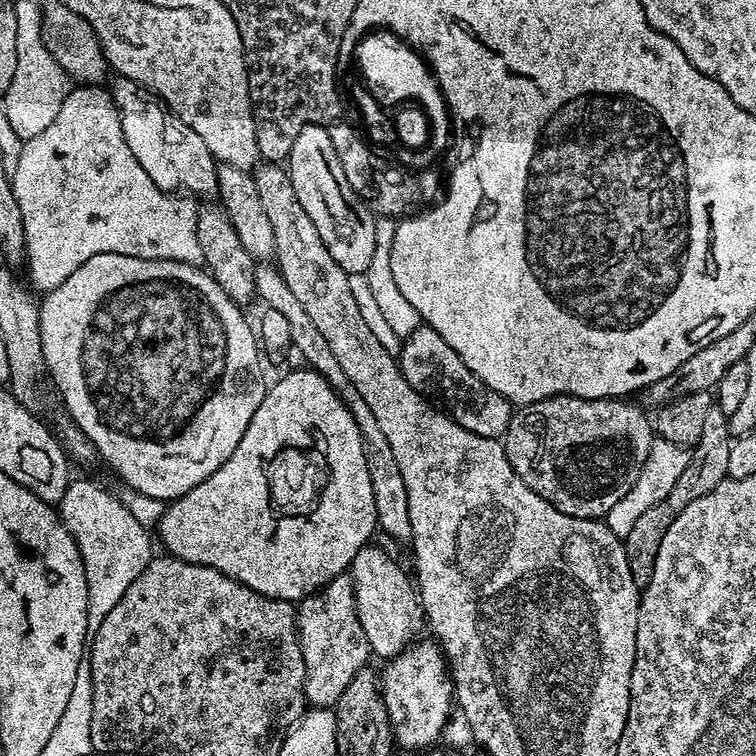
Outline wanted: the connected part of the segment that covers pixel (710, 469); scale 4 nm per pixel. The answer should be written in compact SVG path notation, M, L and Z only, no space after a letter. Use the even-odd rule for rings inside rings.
M715 404L705 415L702 425L702 436L689 453L686 469L682 470L679 478L675 479L673 490L662 503L656 503L634 522L633 529L626 537L623 537L627 562L630 565L631 574L634 575L636 584L641 586L648 583L653 572L654 559L658 554L658 546L662 544L662 537L670 528L671 522L682 510L694 502L695 499L714 490L720 481L729 477L730 450L732 449L732 437L729 434L728 418Z

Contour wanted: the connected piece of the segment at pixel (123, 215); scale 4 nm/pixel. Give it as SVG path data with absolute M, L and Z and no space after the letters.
M100 86L73 87L58 109L58 118L54 118L42 134L24 141L18 166L10 172L14 198L18 198L18 210L24 223L26 269L32 275L31 287L40 288L41 293L62 286L62 282L66 282L82 262L94 258L94 254L113 252L197 266L204 263L196 233L197 205L183 195L169 194L154 186L146 170L138 166L138 158L130 154L130 146L126 146L120 110L112 101L111 91L102 89Z

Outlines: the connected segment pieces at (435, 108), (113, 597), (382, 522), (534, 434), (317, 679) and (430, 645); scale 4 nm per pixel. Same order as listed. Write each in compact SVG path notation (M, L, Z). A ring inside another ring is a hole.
M368 24L368 28L352 40L352 48L348 48L348 52L338 50L337 64L343 73L348 72L348 81L345 79L342 84L346 94L340 97L340 107L347 123L363 130L370 142L386 142L392 138L390 126L396 126L396 110L400 104L404 104L410 96L422 98L434 124L434 138L430 138L428 154L440 154L448 136L448 105L444 103L432 69L424 57L412 49L404 32L394 32L392 24Z
M69 479L66 494L58 505L60 520L70 530L74 542L78 546L78 554L86 570L86 634L92 637L102 626L102 618L122 602L122 594L130 590L130 582L146 570L152 561L154 549L149 529L143 528L130 514L130 510L122 502L118 502L115 491L103 488L92 480Z
M257 263L254 282L256 283L256 296L264 299L263 303L267 307L275 310L282 318L286 318L293 349L297 353L300 351L300 356L304 359L301 361L319 376L326 378L326 382L336 391L338 398L346 406L346 410L350 410L362 434L362 454L366 454L366 466L370 470L370 486L374 489L374 510L379 531L383 535L394 538L397 542L411 541L410 502L406 499L406 482L402 482L402 474L398 471L398 461L394 458L394 449L390 447L386 434L382 434L378 426L378 418L374 418L374 413L370 410L370 406L366 406L362 394L354 390L354 382L350 382L342 366L338 366L338 361L335 360L330 345L326 343L326 338L322 338L322 333L314 327L314 321L307 316L306 310L299 304L298 297L290 291L290 286L286 286L286 278L282 278L280 269L275 263Z
M562 395L517 407L502 437L504 453L510 466L514 466L514 474L518 474L534 494L546 498L554 510L562 510L562 514L583 520L607 517L610 506L634 486L654 439L654 424L649 413L647 416L630 401L628 398L587 400L581 396Z
M345 574L334 578L324 588L309 592L296 608L296 633L302 646L302 658L306 666L306 682L304 698L312 708L332 708L342 698L342 690L350 686L350 678L358 674L358 670L369 663L370 649L366 642L366 634L362 630L362 622L358 622L358 610L354 602L354 586L351 575Z
M417 639L402 649L378 672L382 702L390 718L392 738L404 748L428 748L444 734L454 712L454 689L444 654L435 639Z

